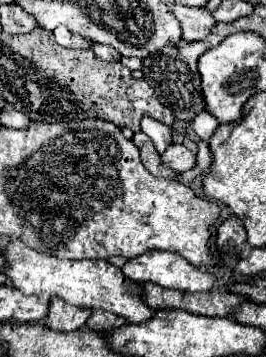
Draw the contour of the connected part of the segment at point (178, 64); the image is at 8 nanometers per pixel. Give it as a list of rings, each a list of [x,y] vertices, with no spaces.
[[[194,42],[194,44],[178,44],[178,46],[170,46],[162,52],[158,52],[158,56],[148,56],[142,66],[144,72],[144,80],[156,90],[156,96],[160,98],[160,102],[164,106],[168,106],[172,110],[172,114],[182,120],[182,122],[192,122],[196,114],[206,112],[206,104],[204,104],[204,94],[202,94],[202,78],[198,72],[198,58],[208,50],[208,42]]]

